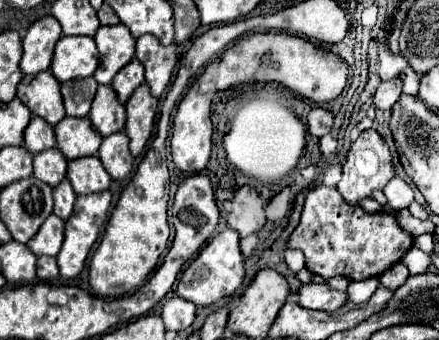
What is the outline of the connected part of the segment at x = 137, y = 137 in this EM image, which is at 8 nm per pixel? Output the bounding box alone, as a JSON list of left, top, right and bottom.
[126,85,158,157]

